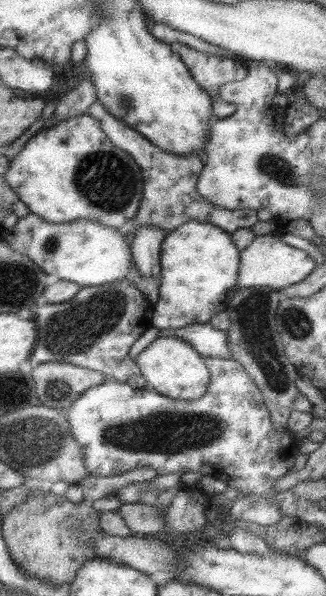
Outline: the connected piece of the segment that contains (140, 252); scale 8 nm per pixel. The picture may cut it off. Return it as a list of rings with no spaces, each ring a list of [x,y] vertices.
[[[142,226],[130,239],[130,249],[136,271],[145,279],[160,279],[160,254],[167,230]]]

